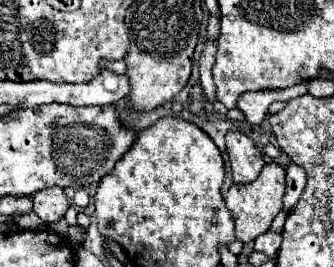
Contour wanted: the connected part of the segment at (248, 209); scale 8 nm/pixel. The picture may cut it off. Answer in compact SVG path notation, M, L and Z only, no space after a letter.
M267 162L255 182L233 184L225 196L225 206L235 222L235 238L241 242L253 242L259 234L267 232L273 218L283 210L285 194L285 168L277 162Z

